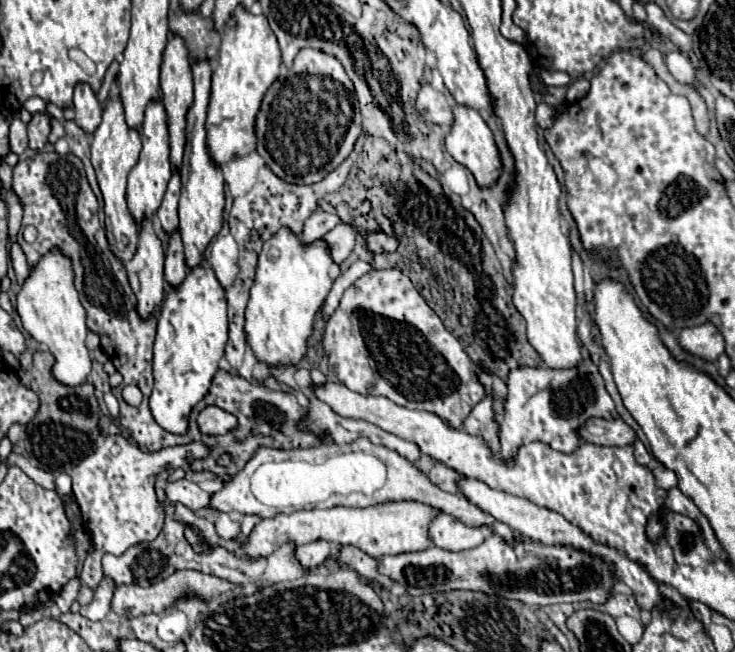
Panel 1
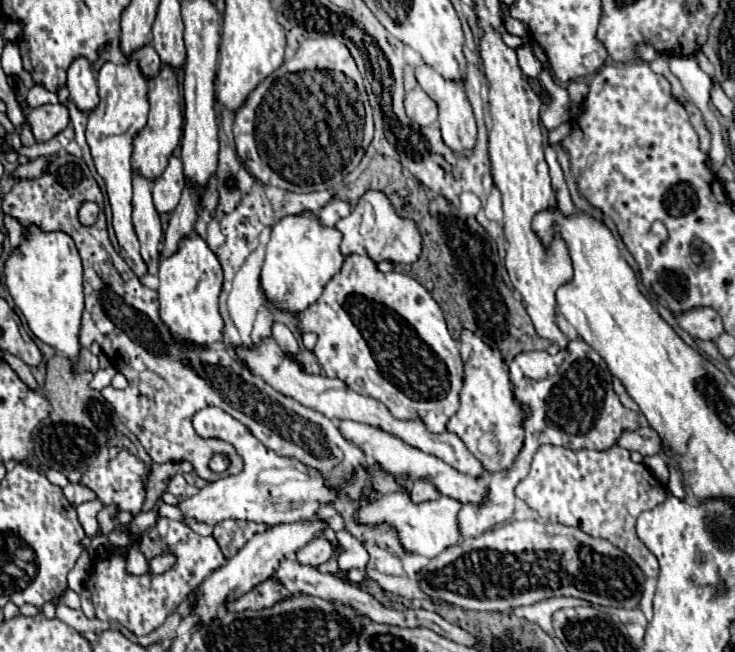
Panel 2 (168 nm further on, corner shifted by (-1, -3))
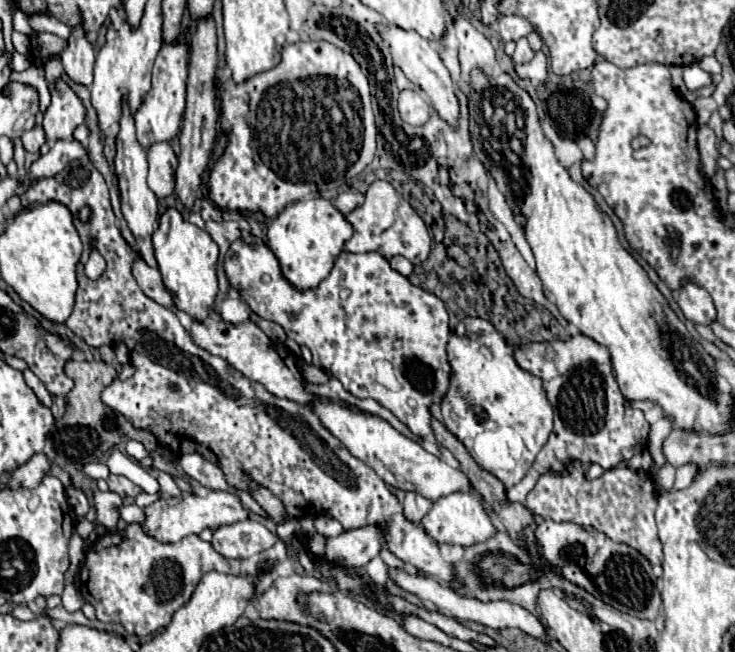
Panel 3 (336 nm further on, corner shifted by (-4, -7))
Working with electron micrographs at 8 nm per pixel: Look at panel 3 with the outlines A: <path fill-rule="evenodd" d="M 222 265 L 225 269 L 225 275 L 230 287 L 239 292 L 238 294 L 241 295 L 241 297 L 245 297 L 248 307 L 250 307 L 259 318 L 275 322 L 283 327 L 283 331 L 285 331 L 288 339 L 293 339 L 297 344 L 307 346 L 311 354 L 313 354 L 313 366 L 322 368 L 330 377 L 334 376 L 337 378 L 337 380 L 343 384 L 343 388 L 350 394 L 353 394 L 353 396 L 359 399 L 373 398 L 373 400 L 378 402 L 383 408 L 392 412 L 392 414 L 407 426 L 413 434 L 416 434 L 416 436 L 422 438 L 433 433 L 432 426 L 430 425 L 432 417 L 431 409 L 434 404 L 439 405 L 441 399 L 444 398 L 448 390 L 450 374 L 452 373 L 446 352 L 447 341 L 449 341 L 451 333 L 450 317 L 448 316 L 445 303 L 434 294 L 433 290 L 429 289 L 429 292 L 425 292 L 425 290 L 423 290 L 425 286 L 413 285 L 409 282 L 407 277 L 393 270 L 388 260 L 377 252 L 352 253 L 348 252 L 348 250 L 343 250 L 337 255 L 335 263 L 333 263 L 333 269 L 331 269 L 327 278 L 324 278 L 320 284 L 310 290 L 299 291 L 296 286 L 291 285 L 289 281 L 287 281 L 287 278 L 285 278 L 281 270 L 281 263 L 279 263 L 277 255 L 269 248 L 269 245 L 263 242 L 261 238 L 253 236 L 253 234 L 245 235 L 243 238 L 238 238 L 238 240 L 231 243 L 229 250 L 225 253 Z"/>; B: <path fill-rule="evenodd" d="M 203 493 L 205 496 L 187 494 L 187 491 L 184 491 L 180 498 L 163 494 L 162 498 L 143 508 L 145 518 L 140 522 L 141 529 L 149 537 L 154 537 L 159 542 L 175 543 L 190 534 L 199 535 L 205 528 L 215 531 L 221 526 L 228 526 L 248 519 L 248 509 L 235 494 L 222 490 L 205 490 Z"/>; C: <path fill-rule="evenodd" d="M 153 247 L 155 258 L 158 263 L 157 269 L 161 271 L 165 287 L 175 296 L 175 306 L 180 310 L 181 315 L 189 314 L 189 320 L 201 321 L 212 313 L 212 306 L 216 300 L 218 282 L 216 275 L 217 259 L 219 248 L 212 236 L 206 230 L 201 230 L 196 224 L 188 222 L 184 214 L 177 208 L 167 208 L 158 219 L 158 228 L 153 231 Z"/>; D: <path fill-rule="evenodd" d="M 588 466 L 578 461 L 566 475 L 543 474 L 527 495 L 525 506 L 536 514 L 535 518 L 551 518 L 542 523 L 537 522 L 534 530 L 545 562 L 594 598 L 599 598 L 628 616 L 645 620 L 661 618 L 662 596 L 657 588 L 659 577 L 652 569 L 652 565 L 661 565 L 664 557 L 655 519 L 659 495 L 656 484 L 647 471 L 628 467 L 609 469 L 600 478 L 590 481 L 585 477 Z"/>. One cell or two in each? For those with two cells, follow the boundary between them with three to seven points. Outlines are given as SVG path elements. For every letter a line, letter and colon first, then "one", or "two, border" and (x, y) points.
A: one
B: one
C: one
D: two, border (551, 520), (574, 521), (584, 527), (591, 526), (615, 541), (631, 545), (652, 564)

